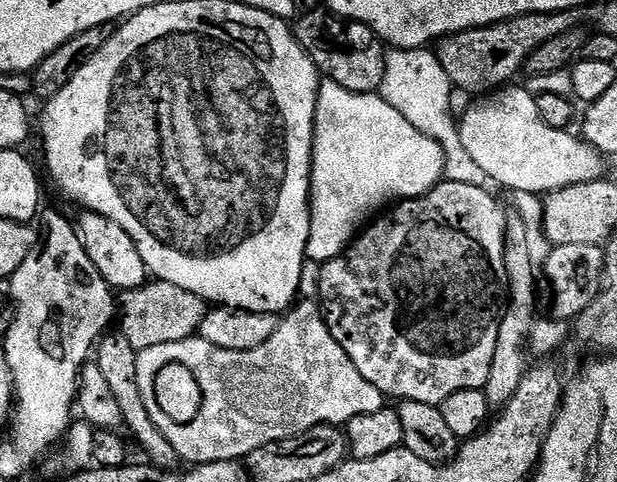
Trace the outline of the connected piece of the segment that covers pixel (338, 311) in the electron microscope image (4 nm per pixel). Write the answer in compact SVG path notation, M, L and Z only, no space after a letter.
M440 181L438 186L433 187L428 194L422 194L420 198L408 198L392 205L386 213L376 217L342 254L318 267L317 298L325 307L327 327L329 332L333 332L333 340L337 340L341 348L345 348L345 356L353 360L357 372L361 372L361 376L365 376L365 380L369 380L369 384L373 384L373 388L380 390L388 399L440 407L445 400L449 400L449 396L453 396L453 392L483 390L486 387L489 367L493 365L493 352L497 348L499 320L509 298L505 272L507 214L504 214L500 204L486 190L486 187L479 185Z

